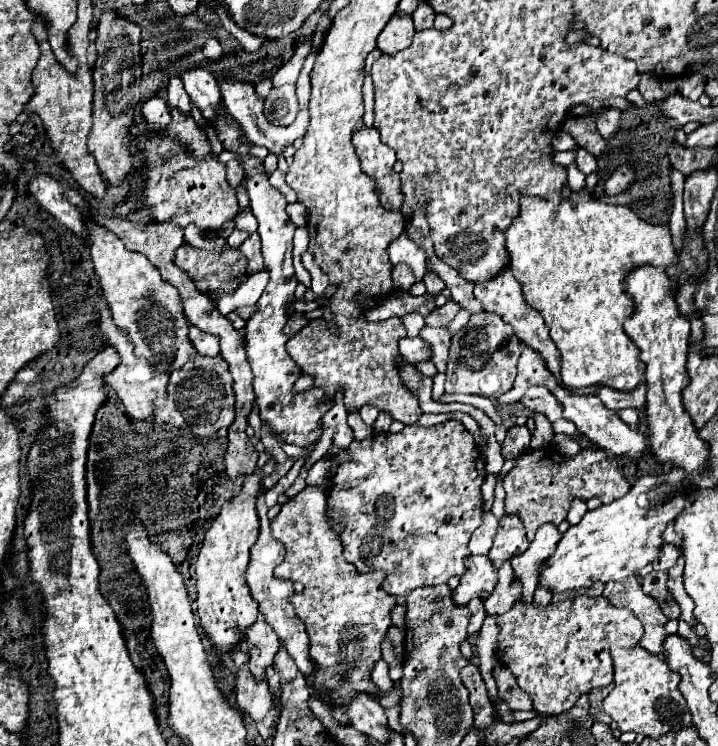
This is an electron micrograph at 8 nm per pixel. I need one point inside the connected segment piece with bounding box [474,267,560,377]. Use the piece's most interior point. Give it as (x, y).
(502, 295)

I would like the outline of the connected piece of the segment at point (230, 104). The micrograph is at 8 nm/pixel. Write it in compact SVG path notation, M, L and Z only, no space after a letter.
M218 79L220 83L220 91L222 91L222 97L224 97L224 105L228 109L228 113L240 123L242 131L244 131L244 137L254 143L254 145L264 145L270 153L274 155L282 155L282 151L294 143L296 139L304 137L306 133L306 125L308 125L308 109L300 111L296 121L288 127L276 127L276 125L270 125L264 117L264 103L260 101L260 97L256 95L254 87L250 83L242 83L242 81L228 81L228 79Z

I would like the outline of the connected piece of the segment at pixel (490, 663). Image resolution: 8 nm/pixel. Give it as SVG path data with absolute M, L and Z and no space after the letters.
M488 615L484 619L484 625L482 625L482 631L476 639L476 651L478 651L478 657L480 657L480 671L482 671L482 677L484 677L484 683L486 683L486 689L490 693L490 697L496 695L496 683L494 683L494 677L492 677L492 669L496 665L496 647L498 647L498 623L496 623L496 615Z

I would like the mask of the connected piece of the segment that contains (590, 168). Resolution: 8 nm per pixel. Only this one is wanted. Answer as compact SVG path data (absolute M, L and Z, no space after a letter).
M580 149L580 151L576 153L576 165L578 165L578 169L580 169L584 175L590 175L590 173L596 171L596 159L594 159L594 155L588 153L586 149Z

